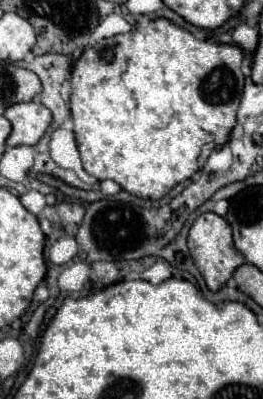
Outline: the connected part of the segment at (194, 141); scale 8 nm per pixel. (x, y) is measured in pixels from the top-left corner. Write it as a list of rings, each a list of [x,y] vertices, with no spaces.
[[[167,19],[143,21],[143,25],[133,27],[129,33],[103,39],[95,47],[87,49],[73,69],[73,83],[71,83],[73,85],[71,115],[73,115],[73,123],[75,123],[73,133],[75,133],[75,141],[77,141],[79,153],[81,153],[83,169],[89,175],[97,177],[99,181],[111,179],[111,181],[119,183],[121,189],[129,191],[131,195],[137,195],[143,199],[153,199],[153,201],[167,195],[177,183],[191,179],[193,173],[203,169],[203,165],[207,163],[207,157],[217,147],[225,145],[231,139],[231,131],[237,125],[237,107],[239,107],[239,101],[243,95],[243,79],[245,79],[243,71],[241,71],[241,61],[243,61],[243,51],[237,45],[215,45],[215,43],[199,41],[189,31],[169,23]]]

